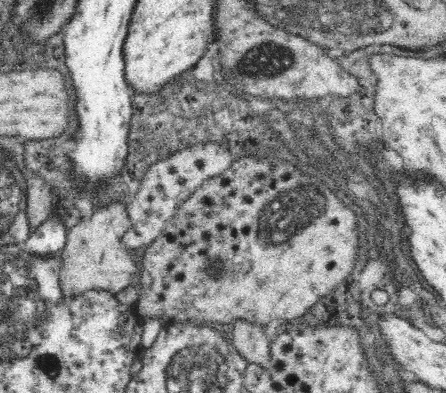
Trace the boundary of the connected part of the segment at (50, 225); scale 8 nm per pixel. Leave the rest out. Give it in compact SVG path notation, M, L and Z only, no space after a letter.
M56 209L42 223L38 223L36 229L30 231L24 245L28 253L54 253L64 249L66 237L68 237L68 229L64 227L62 217Z

